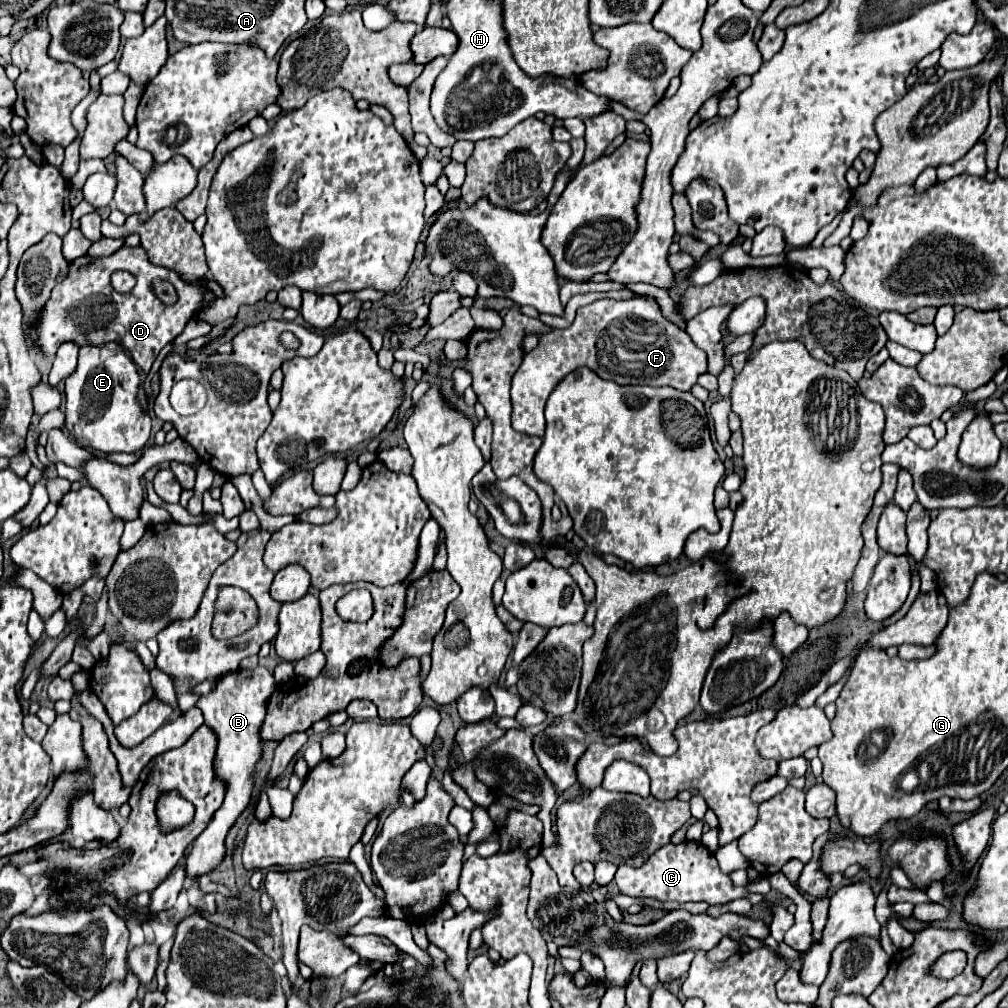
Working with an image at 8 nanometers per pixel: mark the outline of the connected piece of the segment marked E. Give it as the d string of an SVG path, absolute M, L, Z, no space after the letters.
M107 342L103 346L81 346L77 370L65 380L65 394L67 394L65 424L71 432L71 438L77 444L93 446L103 452L129 454L129 452L137 452L139 448L143 448L151 436L151 418L137 400L139 384L141 384L139 370L135 362L131 360L131 356L125 354L125 348L119 342Z

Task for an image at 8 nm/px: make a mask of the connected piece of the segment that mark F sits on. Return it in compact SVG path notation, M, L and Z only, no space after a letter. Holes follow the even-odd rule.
M631 298L631 300L595 300L593 304L581 306L577 310L577 316L573 324L565 330L551 330L549 334L543 334L539 338L537 348L533 348L529 354L523 356L523 362L519 370L513 376L513 386L511 386L511 400L513 400L513 428L517 432L529 434L529 436L543 436L545 434L545 416L543 408L545 402L553 390L553 386L559 384L571 370L577 370L579 366L589 366L597 376L605 380L613 380L617 384L645 384L645 386L671 386L675 390L691 390L697 384L697 378L707 372L707 354L695 346L691 336L671 324L669 320L663 318L657 302L653 298ZM633 320L633 330L631 326L625 326L625 322ZM599 334L603 336L603 356L599 360L597 356L597 340ZM633 342L633 352L623 352L623 346L629 346Z

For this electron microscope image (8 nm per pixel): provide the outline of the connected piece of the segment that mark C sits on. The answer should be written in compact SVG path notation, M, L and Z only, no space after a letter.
M681 842L679 846L667 844L659 848L655 854L651 854L643 866L629 866L621 864L615 882L621 890L621 894L635 896L635 898L657 898L661 902L665 900L677 900L677 902L707 902L711 906L727 904L737 898L747 898L753 904L762 903L765 896L749 892L747 886L735 886L727 874L721 872L719 862L715 860L715 854L705 848L701 842Z

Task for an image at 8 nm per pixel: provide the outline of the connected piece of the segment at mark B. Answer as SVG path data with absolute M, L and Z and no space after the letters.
M257 666L255 670L237 670L237 672L225 672L219 682L213 686L213 690L205 696L199 696L197 704L205 716L205 724L215 728L215 734L219 736L219 750L215 758L217 774L227 782L227 794L223 806L215 812L211 824L199 834L199 838L193 844L191 854L185 856L187 862L187 878L203 876L211 872L225 856L225 836L229 828L235 824L237 816L245 810L251 798L253 788L253 768L261 758L263 742L259 738L259 726L263 724L265 712L267 712L267 698L271 696L271 690L275 690L275 678L265 666Z

